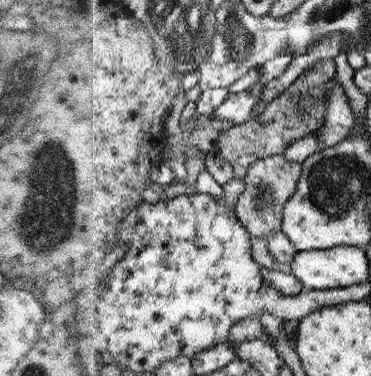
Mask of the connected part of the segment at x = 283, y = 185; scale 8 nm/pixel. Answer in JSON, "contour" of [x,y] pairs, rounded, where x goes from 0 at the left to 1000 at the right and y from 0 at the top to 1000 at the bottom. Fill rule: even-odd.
{"contour":[[[771,410],[698,426],[674,444],[668,468],[658,476],[663,511],[642,527],[633,561],[685,630],[720,641],[728,638],[728,622],[763,614],[765,556],[776,535],[803,511],[814,465],[817,434],[776,426]]]}

